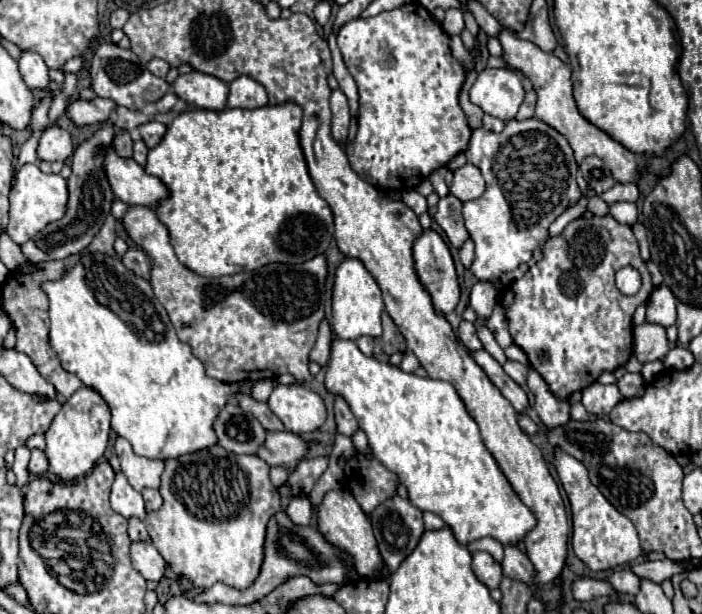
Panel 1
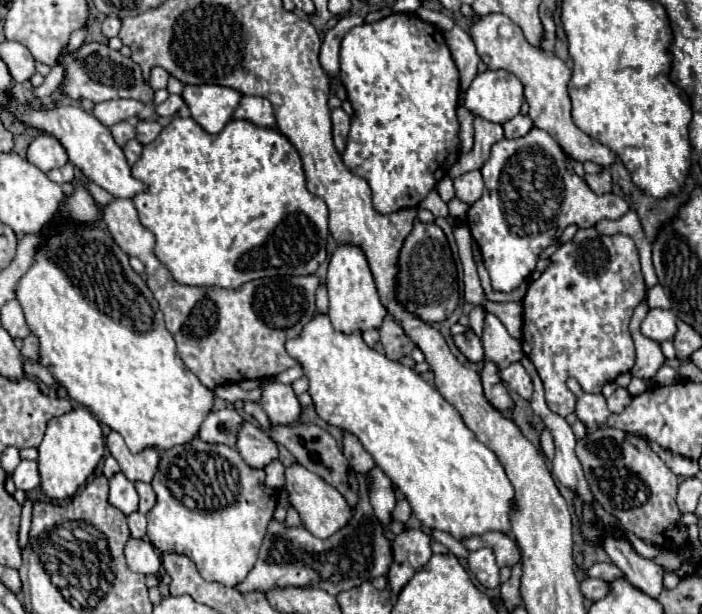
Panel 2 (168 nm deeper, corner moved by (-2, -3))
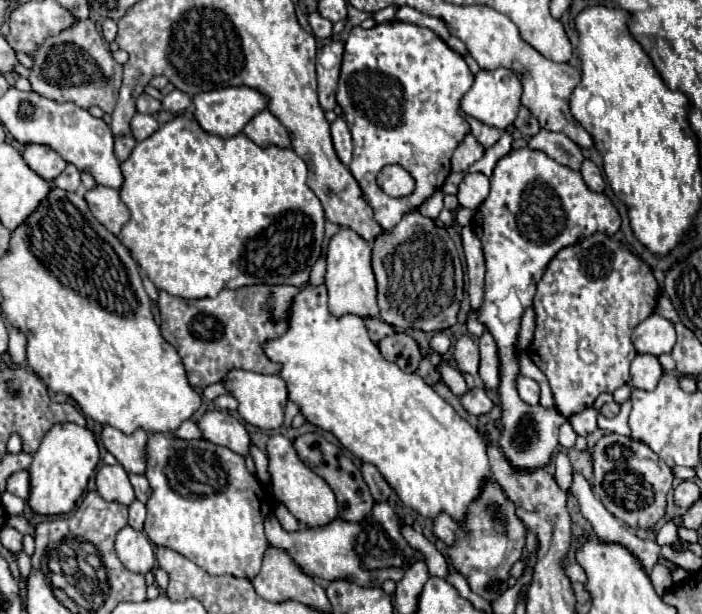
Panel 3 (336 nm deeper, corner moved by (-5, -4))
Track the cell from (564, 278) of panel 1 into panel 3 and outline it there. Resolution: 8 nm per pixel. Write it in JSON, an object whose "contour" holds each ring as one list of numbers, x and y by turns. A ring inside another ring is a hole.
{"contour":[[592,234,574,246,562,248,552,258,534,294,536,330,528,356,546,374,554,394,554,406,564,418,590,408,602,392,614,392,630,380,630,364,636,356,630,334,654,312,656,290,658,282,650,268,624,242,606,234]]}

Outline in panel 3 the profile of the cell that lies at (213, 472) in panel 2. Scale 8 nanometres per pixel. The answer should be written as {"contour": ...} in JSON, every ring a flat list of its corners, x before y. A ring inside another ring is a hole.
{"contour":[[150,434,146,452,146,478,152,488,152,496,146,504,148,516,144,524,148,538,156,546,176,550,212,576,230,574,236,578,252,580,260,572,264,552,268,550,268,540,264,536,268,494,260,486,258,478,248,472,244,458,230,448,212,444,208,440,180,440,166,434]]}

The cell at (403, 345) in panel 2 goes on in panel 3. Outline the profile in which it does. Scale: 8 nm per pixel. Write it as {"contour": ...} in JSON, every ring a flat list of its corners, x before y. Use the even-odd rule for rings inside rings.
{"contour":[[394,332,386,336,378,342,378,348,386,360,398,364,398,368,404,372,416,372,422,358,418,342,406,332]]}

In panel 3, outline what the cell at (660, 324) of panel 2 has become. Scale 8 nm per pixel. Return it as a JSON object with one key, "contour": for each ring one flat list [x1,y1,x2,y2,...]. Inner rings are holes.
{"contour":[[652,314,634,328,632,342,640,354,660,356,664,352,672,352,676,344,674,324,660,314]]}

